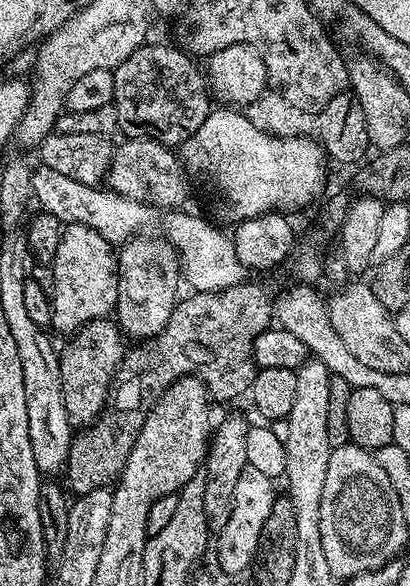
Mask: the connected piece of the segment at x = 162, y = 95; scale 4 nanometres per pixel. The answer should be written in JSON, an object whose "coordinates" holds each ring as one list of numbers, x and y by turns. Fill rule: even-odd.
{"coordinates":[[147,43,132,51,132,55,128,55,128,59,124,59,124,63,114,70,114,106,119,122,139,129,142,132,139,134,149,140,171,147,181,147,212,112,212,89,207,74,198,70,194,62,197,60,189,52,178,49]]}

